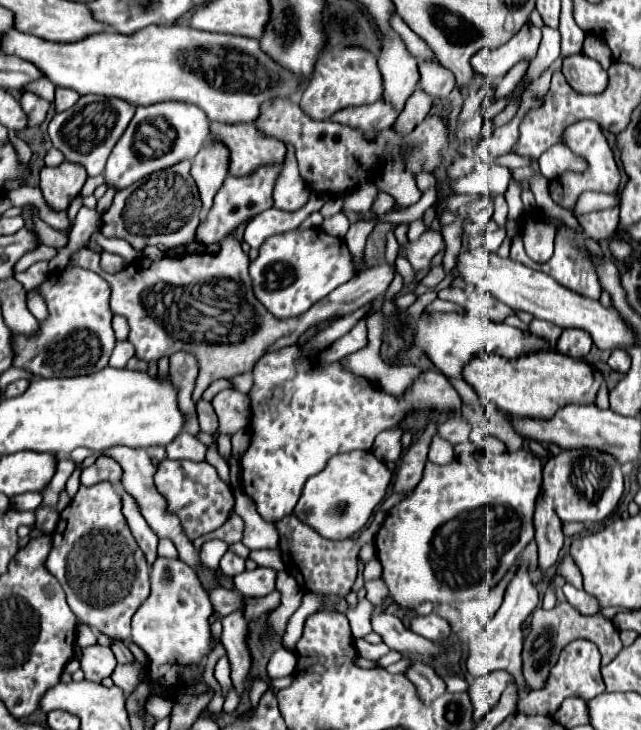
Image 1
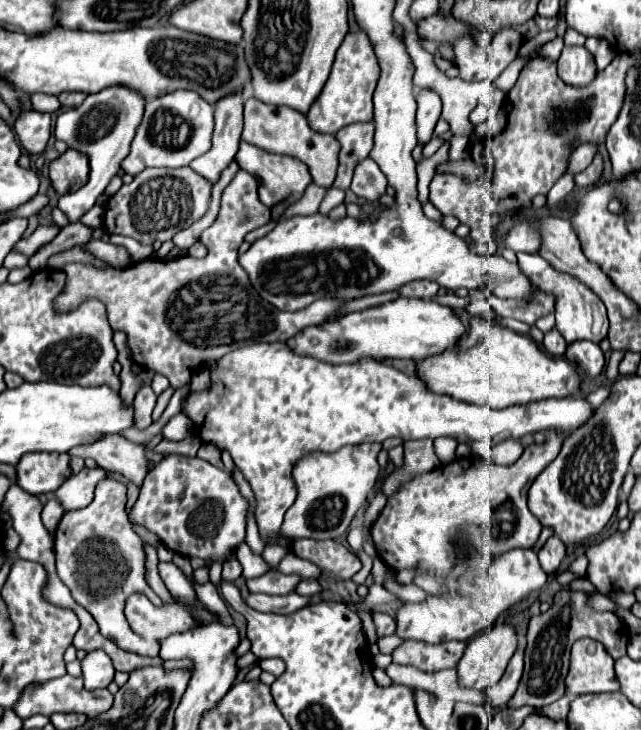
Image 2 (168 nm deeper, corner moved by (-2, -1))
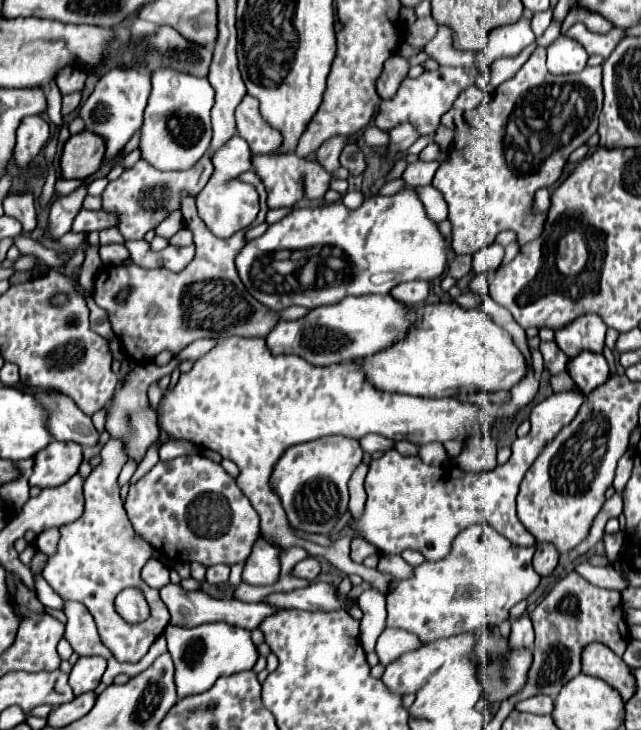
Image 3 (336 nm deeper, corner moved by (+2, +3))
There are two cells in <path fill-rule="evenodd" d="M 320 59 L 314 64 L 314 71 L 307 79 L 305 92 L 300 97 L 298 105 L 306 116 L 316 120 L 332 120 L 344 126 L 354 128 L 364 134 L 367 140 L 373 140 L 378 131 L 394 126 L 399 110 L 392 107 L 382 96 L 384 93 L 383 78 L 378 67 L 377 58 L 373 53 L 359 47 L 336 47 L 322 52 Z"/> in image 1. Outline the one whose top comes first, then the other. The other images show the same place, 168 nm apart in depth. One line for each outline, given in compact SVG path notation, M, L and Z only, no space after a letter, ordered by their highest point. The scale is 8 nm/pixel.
M336 47L333 50L322 52L320 59L314 64L314 71L307 79L305 92L300 97L298 105L306 116L316 120L330 120L331 115L345 107L366 106L369 103L378 102L384 93L383 78L378 67L377 58L373 53L359 47Z
M381 96L378 102L366 106L345 107L336 111L336 114L331 115L330 120L360 131L364 134L364 138L370 141L376 137L378 131L394 126L397 117L399 110Z

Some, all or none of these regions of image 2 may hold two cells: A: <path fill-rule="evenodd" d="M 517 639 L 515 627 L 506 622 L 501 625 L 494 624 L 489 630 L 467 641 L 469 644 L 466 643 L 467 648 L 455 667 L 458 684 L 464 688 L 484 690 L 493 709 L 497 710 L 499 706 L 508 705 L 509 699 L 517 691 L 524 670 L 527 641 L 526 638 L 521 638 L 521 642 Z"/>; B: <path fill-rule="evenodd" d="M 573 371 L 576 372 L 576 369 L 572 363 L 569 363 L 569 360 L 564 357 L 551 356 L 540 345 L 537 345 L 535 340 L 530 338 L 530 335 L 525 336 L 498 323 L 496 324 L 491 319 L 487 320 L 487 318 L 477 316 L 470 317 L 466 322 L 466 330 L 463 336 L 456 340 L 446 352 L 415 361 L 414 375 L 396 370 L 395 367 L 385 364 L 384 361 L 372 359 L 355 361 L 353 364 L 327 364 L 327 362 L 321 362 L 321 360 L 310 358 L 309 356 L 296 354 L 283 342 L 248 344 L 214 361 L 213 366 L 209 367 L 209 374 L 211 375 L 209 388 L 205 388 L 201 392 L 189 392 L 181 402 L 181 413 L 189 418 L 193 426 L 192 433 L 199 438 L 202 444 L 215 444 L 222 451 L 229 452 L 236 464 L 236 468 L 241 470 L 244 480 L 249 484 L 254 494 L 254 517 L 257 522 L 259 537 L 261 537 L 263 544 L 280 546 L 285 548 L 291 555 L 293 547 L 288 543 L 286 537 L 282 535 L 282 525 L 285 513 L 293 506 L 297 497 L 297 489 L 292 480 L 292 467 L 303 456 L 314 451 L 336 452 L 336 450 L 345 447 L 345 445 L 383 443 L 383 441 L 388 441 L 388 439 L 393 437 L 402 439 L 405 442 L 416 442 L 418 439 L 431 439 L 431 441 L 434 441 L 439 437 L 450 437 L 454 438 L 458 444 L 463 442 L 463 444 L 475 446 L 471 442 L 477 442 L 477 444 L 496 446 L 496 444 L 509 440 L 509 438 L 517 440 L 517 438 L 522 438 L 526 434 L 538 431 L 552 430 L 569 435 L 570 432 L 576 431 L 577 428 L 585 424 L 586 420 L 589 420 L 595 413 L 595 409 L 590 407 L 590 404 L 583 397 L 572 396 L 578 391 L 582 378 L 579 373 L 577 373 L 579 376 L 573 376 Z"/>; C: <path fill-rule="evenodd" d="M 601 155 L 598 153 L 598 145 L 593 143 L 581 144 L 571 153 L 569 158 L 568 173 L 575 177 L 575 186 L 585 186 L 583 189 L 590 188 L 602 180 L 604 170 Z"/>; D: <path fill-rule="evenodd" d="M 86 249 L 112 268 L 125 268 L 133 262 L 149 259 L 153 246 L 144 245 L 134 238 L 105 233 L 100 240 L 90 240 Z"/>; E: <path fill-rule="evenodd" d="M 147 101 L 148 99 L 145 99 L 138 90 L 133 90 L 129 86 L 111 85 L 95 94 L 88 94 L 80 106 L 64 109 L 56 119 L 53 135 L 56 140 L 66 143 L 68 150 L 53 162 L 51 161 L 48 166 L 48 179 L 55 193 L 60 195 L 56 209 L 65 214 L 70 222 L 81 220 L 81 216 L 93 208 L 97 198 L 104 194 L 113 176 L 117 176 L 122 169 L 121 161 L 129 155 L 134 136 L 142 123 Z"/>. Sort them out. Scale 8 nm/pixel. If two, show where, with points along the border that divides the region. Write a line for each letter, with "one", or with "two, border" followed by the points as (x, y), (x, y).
A: two, border (518, 642), (516, 650), (508, 661), (502, 676), (495, 684), (484, 690)
B: two, border (414, 375), (434, 393), (496, 408), (534, 402), (537, 399), (572, 396)
C: two, border (598, 153), (587, 167), (574, 175)
D: two, border (102, 238), (104, 241), (121, 245), (129, 253), (133, 261)
E: two, border (68, 149), (80, 151), (88, 158), (89, 173), (81, 187), (71, 193), (60, 195)

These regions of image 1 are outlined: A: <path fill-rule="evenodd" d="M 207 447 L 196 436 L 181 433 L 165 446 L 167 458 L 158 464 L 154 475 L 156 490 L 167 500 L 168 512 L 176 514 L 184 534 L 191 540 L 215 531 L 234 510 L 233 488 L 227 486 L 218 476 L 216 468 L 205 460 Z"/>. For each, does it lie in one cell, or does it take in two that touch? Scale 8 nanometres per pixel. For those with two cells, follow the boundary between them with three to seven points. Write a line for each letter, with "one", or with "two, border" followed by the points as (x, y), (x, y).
A: two, border (167, 458), (186, 459), (205, 461)

